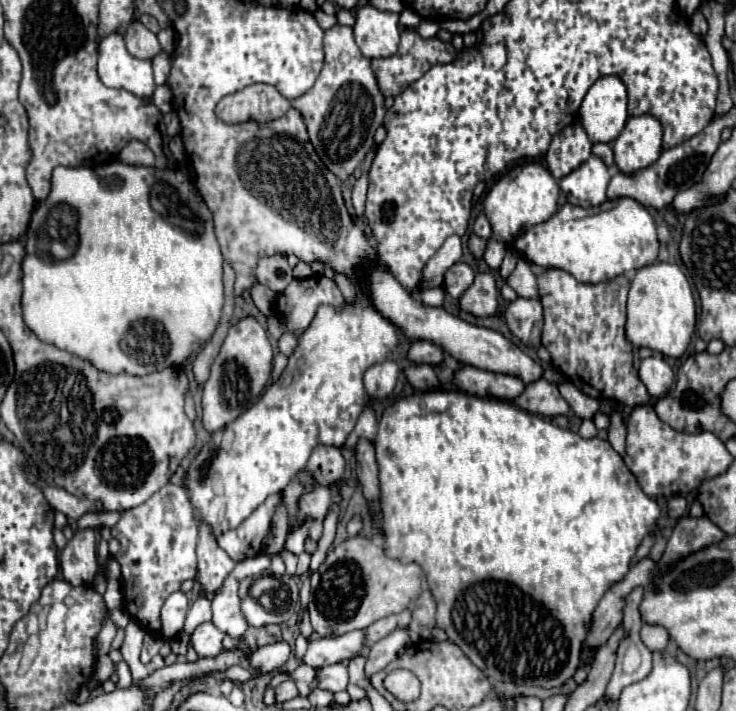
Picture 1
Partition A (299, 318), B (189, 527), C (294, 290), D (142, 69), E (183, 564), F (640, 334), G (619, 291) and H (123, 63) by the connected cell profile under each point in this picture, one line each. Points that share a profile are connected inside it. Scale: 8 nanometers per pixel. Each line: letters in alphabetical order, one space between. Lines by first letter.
A C
B E
D H
F
G

